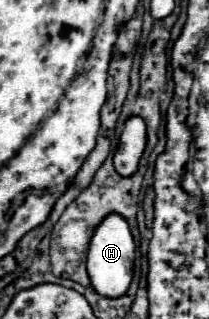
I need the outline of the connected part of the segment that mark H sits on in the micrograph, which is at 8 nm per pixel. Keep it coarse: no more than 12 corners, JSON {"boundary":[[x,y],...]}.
{"boundary":[[121,215],[95,229],[87,255],[93,289],[109,299],[131,283],[135,243]]}

